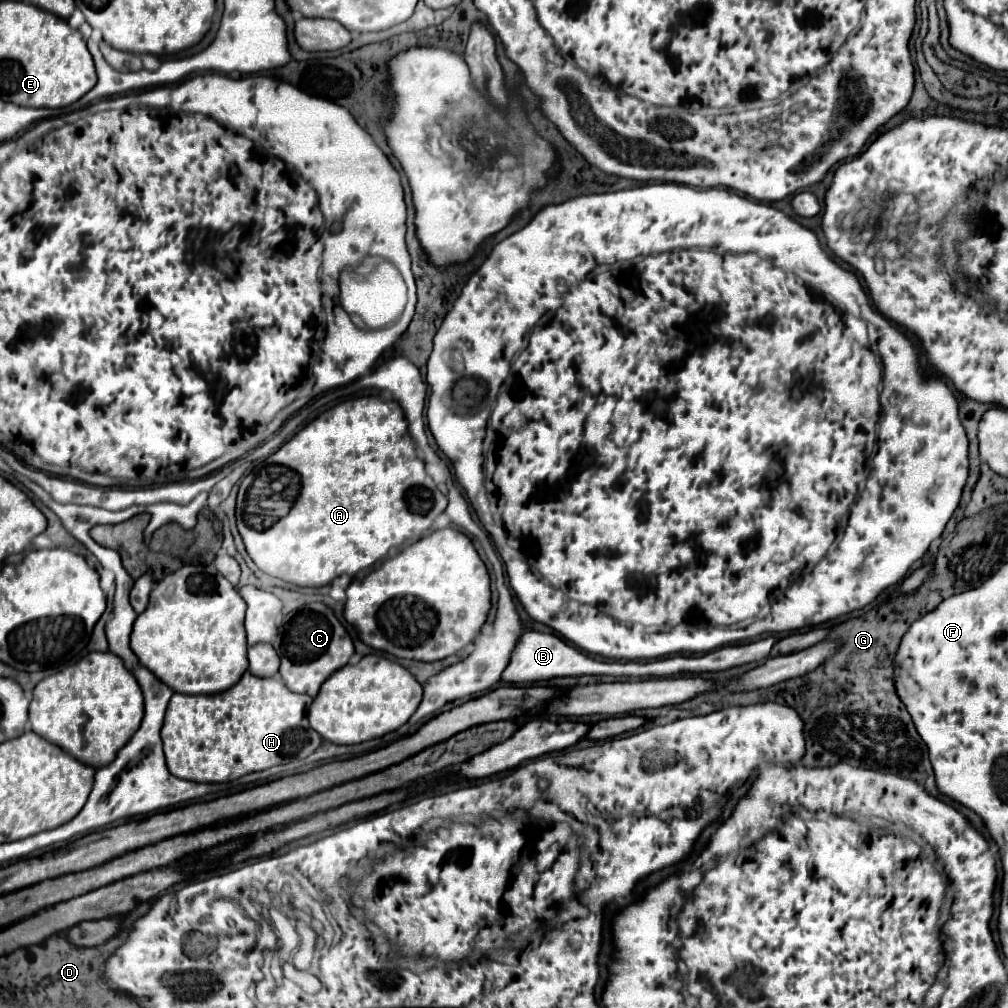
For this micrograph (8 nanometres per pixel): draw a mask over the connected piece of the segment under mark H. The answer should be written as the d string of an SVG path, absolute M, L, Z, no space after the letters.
M279 669L279 677L270 677L270 679L260 679L260 677L254 677L252 673L244 673L242 675L242 679L234 685L234 687L230 687L228 691L224 691L224 693L216 693L216 695L184 695L184 693L174 693L172 695L172 699L170 699L170 705L168 705L168 711L166 711L166 719L164 719L164 727L162 727L162 741L164 741L164 755L166 755L166 765L168 765L168 769L170 769L170 773L174 775L174 777L178 777L178 779L188 779L188 781L196 781L196 783L228 783L228 781L234 781L234 779L238 779L238 777L244 777L244 775L248 775L248 773L254 773L254 771L264 771L264 769L270 769L270 767L274 767L274 765L282 765L282 763L290 763L290 761L294 761L294 759L304 759L304 757L308 757L310 753L314 753L316 749L318 749L318 745L320 745L320 741L322 741L322 737L316 733L316 731L312 731L312 729L308 729L308 707L310 707L310 703L312 703L314 699L312 697L308 697L308 695L298 695L298 693L294 693L292 689L288 689L286 687L286 683L284 683L284 679L282 679L282 675L280 675Z

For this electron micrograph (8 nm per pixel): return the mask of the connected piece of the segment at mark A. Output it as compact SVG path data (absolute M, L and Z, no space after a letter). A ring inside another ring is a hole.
M366 395L366 397L348 399L344 403L338 403L332 409L324 411L312 423L308 423L302 431L298 431L290 441L286 441L276 453L272 453L266 461L262 461L258 465L258 469L252 475L248 475L242 481L242 485L240 485L238 505L236 505L236 521L238 521L238 531L240 531L242 539L244 539L246 551L252 557L252 561L258 565L258 569L262 569L264 573L268 573L272 577L278 577L282 581L288 581L288 583L294 583L294 585L300 585L300 587L322 587L322 585L332 583L340 575L350 575L352 577L360 569L374 565L378 559L386 557L386 553L392 547L402 545L406 539L422 537L422 533L432 527L434 519L440 513L444 513L446 505L448 505L446 495L438 491L438 487L434 485L432 477L424 469L424 461L418 459L418 455L416 455L416 447L414 447L412 437L408 433L408 421L406 421L404 411L400 409L400 405L396 401L392 401L392 399L384 401L380 397ZM268 517L276 517L276 519L266 529Z

